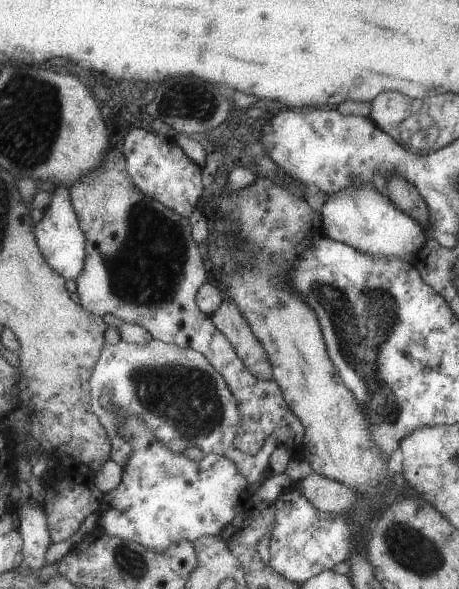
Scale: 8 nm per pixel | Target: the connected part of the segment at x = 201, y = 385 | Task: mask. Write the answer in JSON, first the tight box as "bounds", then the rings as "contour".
{"bounds":[88,340,276,484],"contour":[[[149,340],[147,344],[118,341],[113,346],[105,346],[101,360],[97,360],[88,386],[90,388],[89,410],[97,416],[111,440],[111,460],[124,467],[134,451],[121,435],[121,416],[107,412],[100,404],[101,392],[111,386],[111,402],[115,408],[123,408],[127,414],[141,420],[157,437],[157,442],[165,444],[171,452],[184,453],[185,448],[194,445],[203,454],[219,453],[235,462],[237,472],[247,484],[270,477],[269,455],[276,447],[276,437],[269,436],[255,454],[241,452],[234,446],[236,431],[242,417],[227,382],[212,364],[199,352],[179,348],[171,343]]]}

